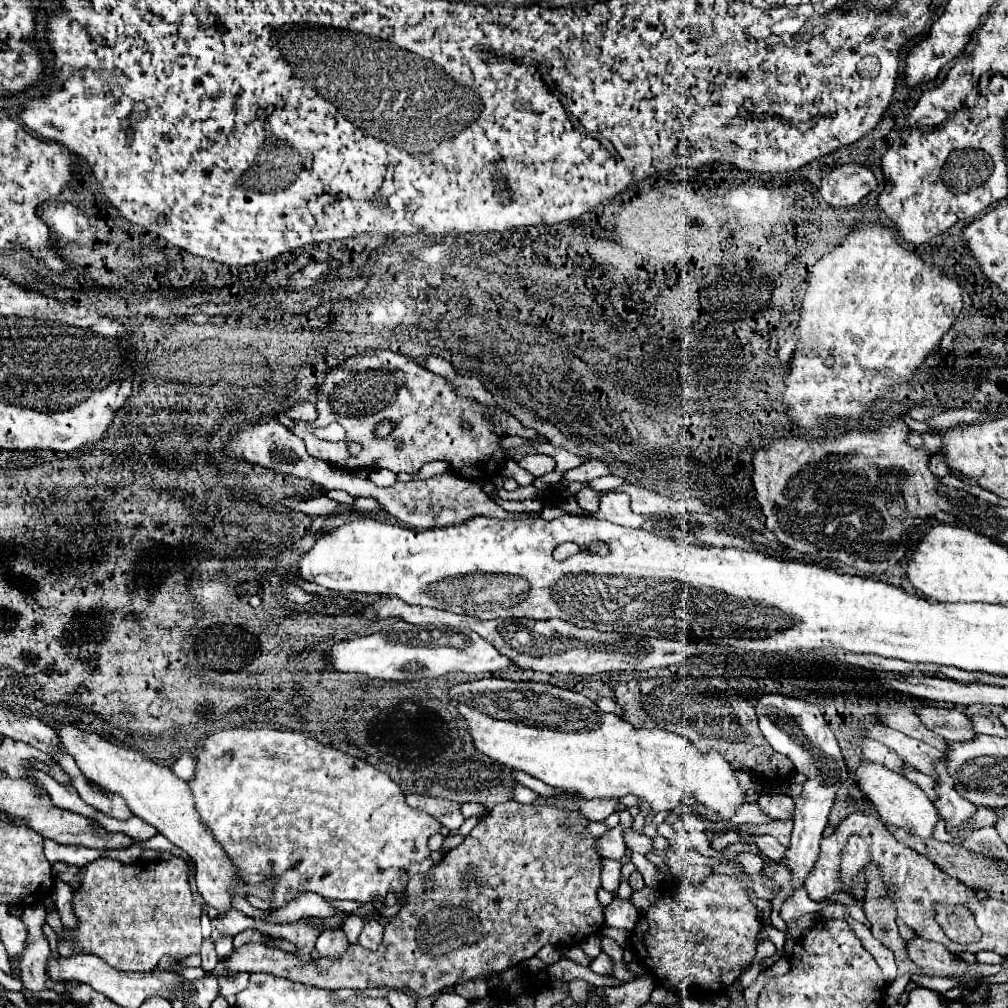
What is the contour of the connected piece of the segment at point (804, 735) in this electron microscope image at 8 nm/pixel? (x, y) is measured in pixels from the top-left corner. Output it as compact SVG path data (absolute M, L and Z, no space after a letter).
M764 694L758 698L758 704L754 706L754 710L760 722L760 730L768 740L768 744L776 752L788 756L794 762L796 770L806 776L804 790L794 806L794 832L792 832L788 850L782 858L782 864L792 874L792 884L796 890L800 884L806 882L808 874L816 864L822 832L828 826L828 814L834 806L836 790L848 778L848 768L844 764L840 746L832 730L824 722L822 712L816 704L810 704L806 700L792 698L792 696L782 696L782 694Z

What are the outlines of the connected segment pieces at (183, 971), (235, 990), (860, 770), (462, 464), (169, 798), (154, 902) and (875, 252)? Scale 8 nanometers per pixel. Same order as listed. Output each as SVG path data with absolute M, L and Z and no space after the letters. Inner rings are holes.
M176 963L172 969L171 973L182 976L186 980L195 980L196 978L201 978L202 976L209 974L202 967L193 968L183 968L180 963Z
M239 973L230 978L220 980L220 996L227 998L230 995L237 995L244 990L249 983L249 973Z
M866 760L866 762L860 762L860 766L856 768L856 782L858 782L858 788L876 806L876 810L880 812L880 816L884 820L888 820L908 832L914 832L918 836L924 836L924 838L932 836L932 828L938 820L938 810L926 798L926 794L916 784L906 780L902 774L892 772L890 768L882 766L882 764Z
M390 350L362 352L332 368L316 386L316 410L318 418L314 422L294 420L290 432L304 440L308 454L342 470L386 468L414 476L428 462L444 460L454 474L476 482L492 478L502 466L502 436L494 432L494 422L486 418L486 406L470 396L458 396L448 378L430 372L414 358ZM384 420L392 424L392 432L380 438L376 426ZM330 422L338 422L346 430L344 442L326 442L312 434L314 428L328 426ZM464 422L472 424L472 432L464 430ZM394 438L404 442L402 450L392 448ZM350 440L362 444L358 456L348 454L346 442Z
M62 724L62 728L56 726L54 730L64 750L76 760L82 774L88 780L104 786L108 792L122 796L134 816L142 818L160 834L164 834L172 844L182 848L196 866L196 886L204 900L218 912L228 910L232 898L228 892L230 888L242 884L242 880L236 878L236 870L232 870L234 866L228 862L224 850L214 842L210 830L204 826L198 812L194 810L194 800L188 784L174 776L166 766L148 760L136 750L116 746L96 732L84 732L76 724Z
M172 856L170 860L162 862L162 860L142 860L136 864L122 864L116 860L108 860L108 858L98 858L94 862L88 862L86 866L82 866L80 872L80 890L74 890L74 916L78 920L76 928L68 928L64 926L64 934L60 936L60 940L72 942L74 950L78 952L86 952L86 954L96 954L98 958L102 958L104 962L108 962L112 968L116 970L124 970L124 972L150 972L158 966L162 956L170 956L170 958L178 958L178 960L186 960L192 954L200 954L200 946L202 946L202 938L200 938L200 906L192 900L190 894L190 886L188 886L188 866L182 858Z
M862 220L832 252L824 254L810 272L810 286L808 286L808 292L804 296L802 310L800 310L802 318L800 318L800 328L798 328L798 344L796 344L796 350L794 350L792 370L786 378L786 392L784 392L784 398L782 398L782 404L784 404L786 412L792 416L792 420L798 426L806 428L806 434L812 434L812 436L824 436L826 434L826 430L822 428L824 416L860 418L860 416L868 414L872 404L882 396L880 386L892 386L892 384L900 384L900 382L906 382L908 378L912 378L914 370L940 344L942 336L948 332L948 328L954 324L954 320L958 318L960 312L962 312L962 288L958 286L956 280L948 278L934 264L926 264L924 258L920 254L916 254L914 250L902 248L896 240L896 232L892 228L888 228L886 224L882 224L878 220L874 220L874 222Z

